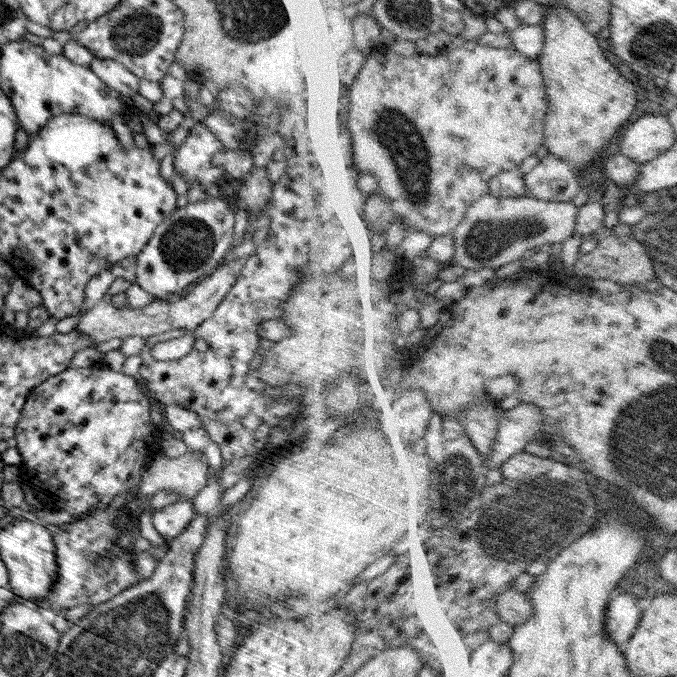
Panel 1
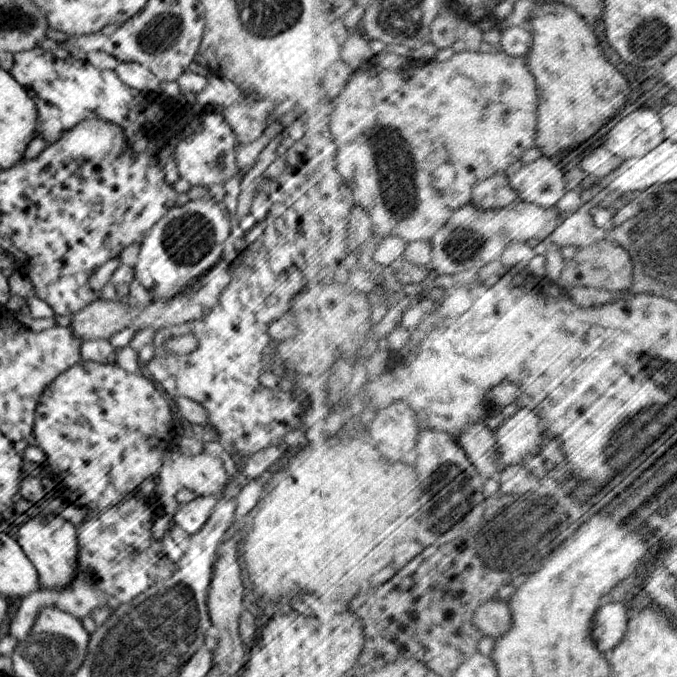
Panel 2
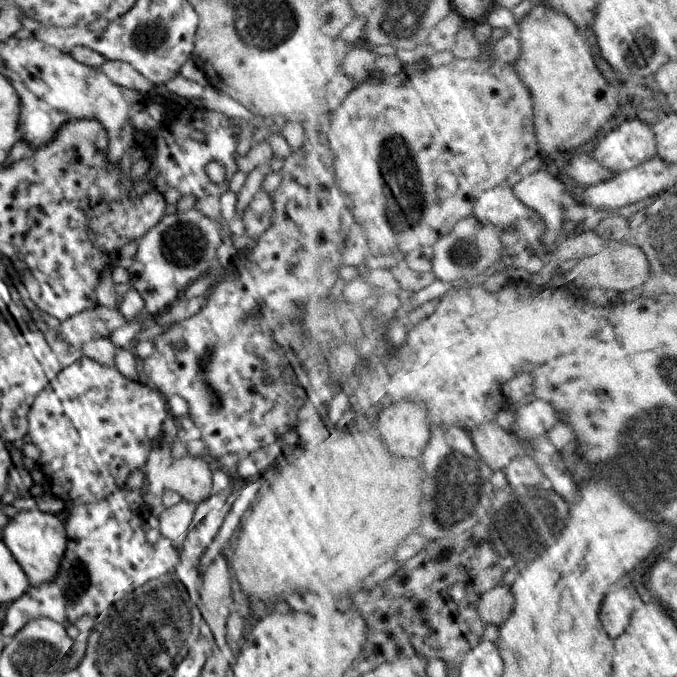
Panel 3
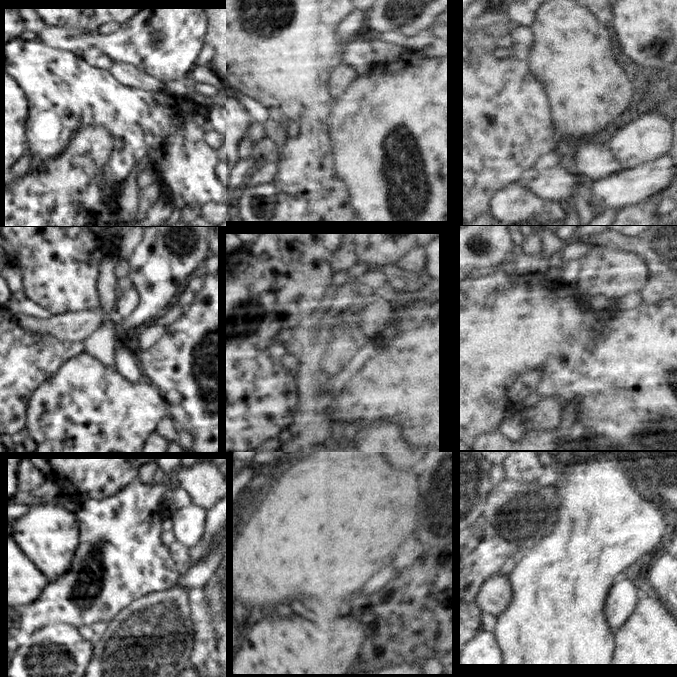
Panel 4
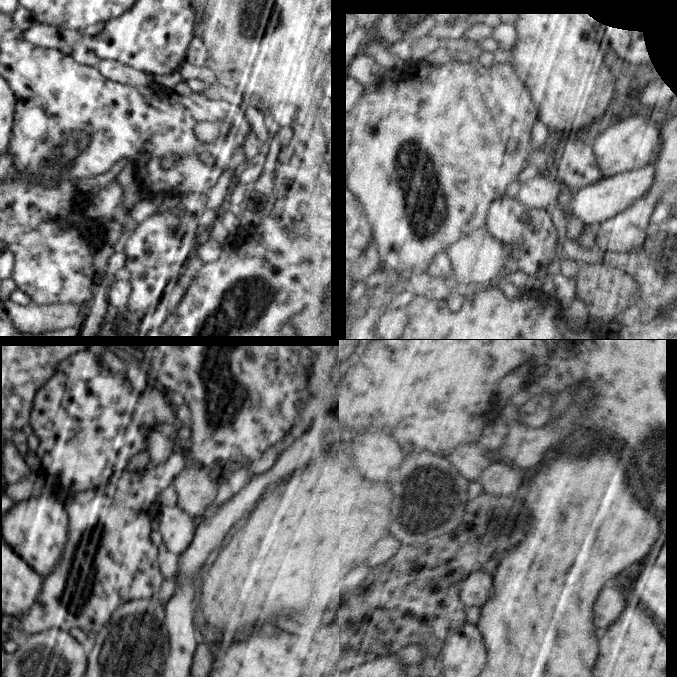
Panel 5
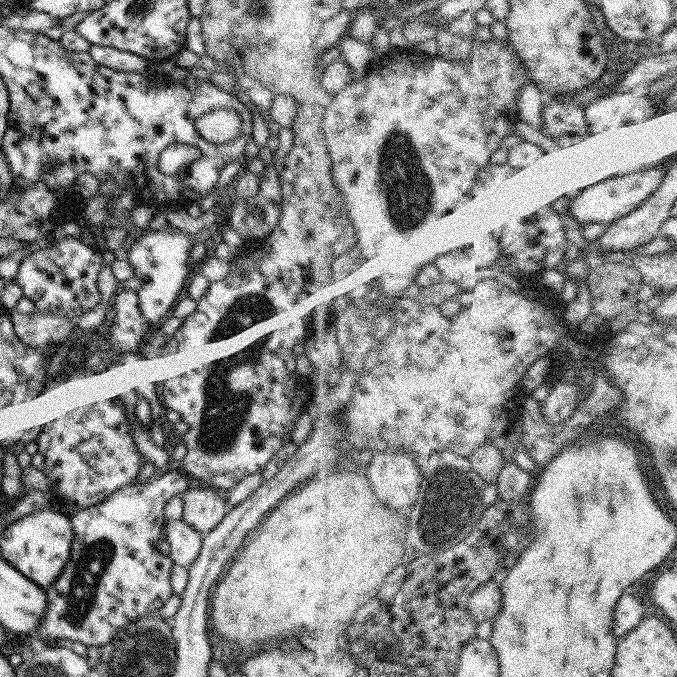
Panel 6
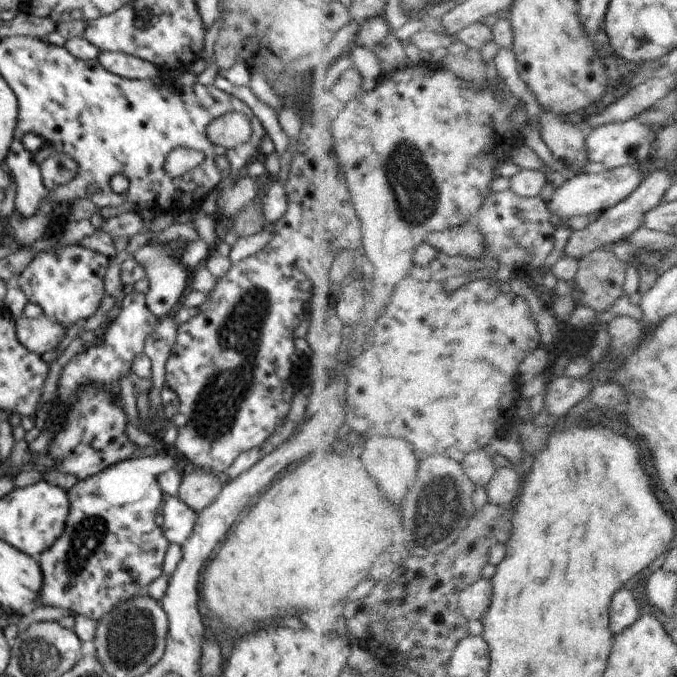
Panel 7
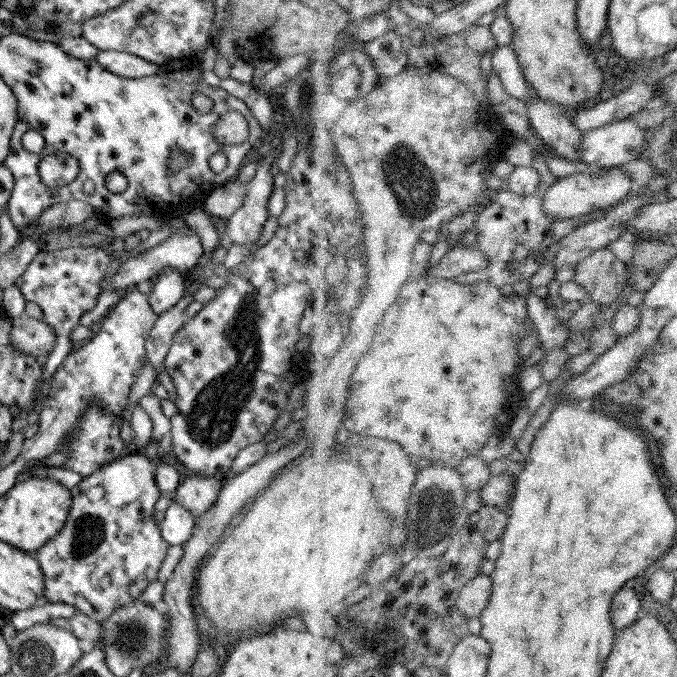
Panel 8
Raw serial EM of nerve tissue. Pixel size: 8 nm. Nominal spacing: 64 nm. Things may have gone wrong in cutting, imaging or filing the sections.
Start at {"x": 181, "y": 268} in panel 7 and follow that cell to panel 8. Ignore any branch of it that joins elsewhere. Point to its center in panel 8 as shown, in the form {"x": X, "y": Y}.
{"x": 169, "y": 288}

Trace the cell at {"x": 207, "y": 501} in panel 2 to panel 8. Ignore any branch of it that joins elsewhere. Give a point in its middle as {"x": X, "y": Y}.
{"x": 177, "y": 528}

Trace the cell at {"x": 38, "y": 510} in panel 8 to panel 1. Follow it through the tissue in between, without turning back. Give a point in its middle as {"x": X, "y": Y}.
{"x": 26, "y": 547}

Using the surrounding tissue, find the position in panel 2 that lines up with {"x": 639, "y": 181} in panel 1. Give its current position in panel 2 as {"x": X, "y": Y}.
{"x": 627, "y": 180}

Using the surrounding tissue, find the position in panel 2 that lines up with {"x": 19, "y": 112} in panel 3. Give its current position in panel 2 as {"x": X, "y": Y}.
{"x": 31, "y": 117}

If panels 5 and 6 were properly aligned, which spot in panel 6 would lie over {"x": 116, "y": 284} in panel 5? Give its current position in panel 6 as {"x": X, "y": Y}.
{"x": 123, "y": 293}

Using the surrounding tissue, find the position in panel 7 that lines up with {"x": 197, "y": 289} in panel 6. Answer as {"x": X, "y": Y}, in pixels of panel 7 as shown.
{"x": 201, "y": 284}

